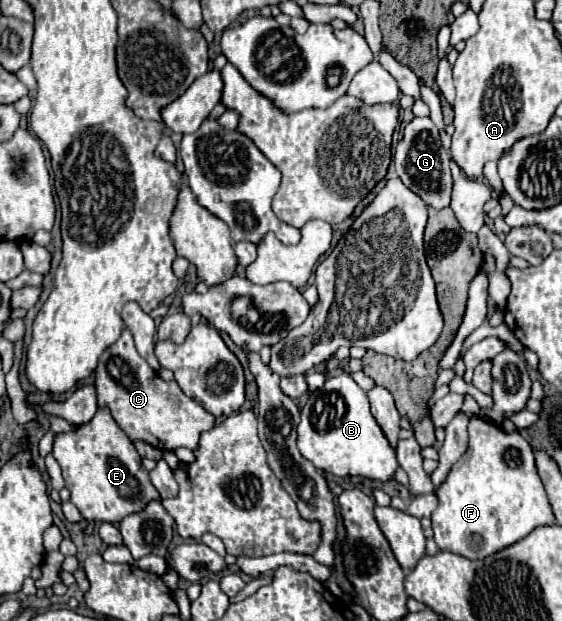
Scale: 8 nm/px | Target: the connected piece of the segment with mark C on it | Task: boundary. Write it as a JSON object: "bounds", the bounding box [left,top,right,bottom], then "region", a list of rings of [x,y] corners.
{"bounds":[95,328,215,450],"region":[[[123,328],[119,340],[111,344],[99,358],[95,370],[95,390],[99,408],[109,408],[113,420],[131,440],[143,440],[159,450],[175,450],[179,446],[195,448],[199,434],[213,428],[215,418],[197,402],[187,398],[177,382],[163,382],[157,372],[139,356],[133,336]]]}

